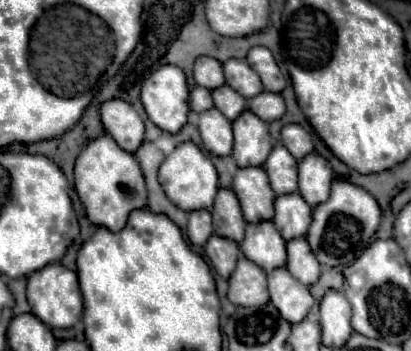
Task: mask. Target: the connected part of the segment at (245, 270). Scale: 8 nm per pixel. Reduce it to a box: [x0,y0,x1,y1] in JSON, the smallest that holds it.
[227,256,269,306]

